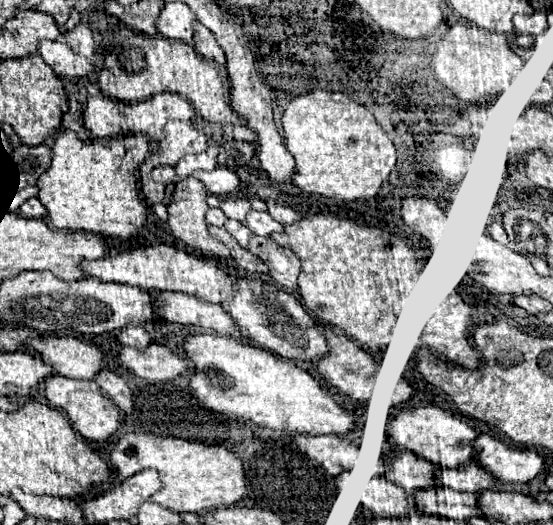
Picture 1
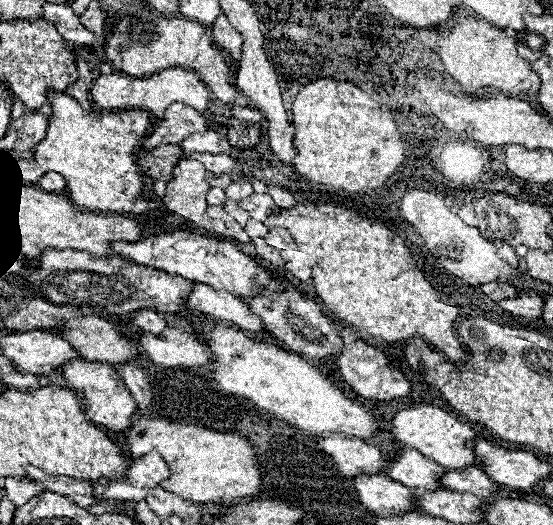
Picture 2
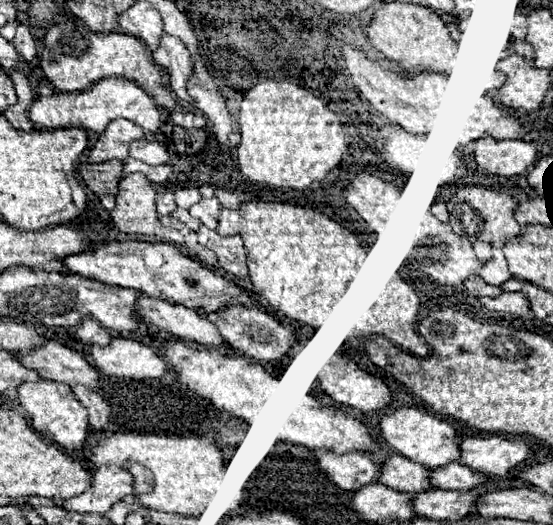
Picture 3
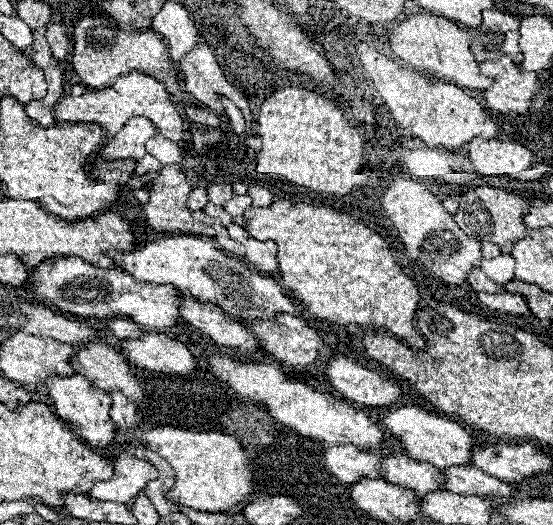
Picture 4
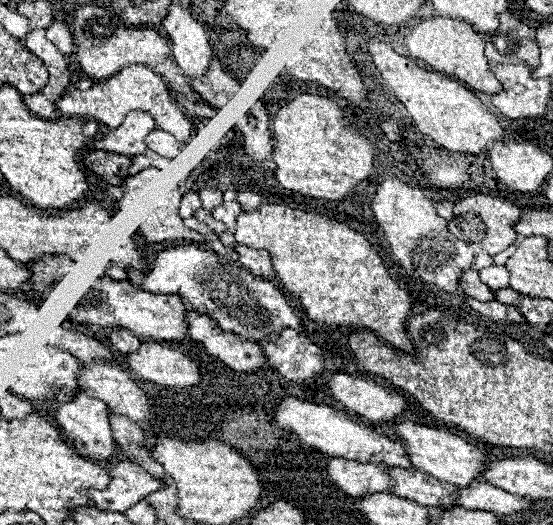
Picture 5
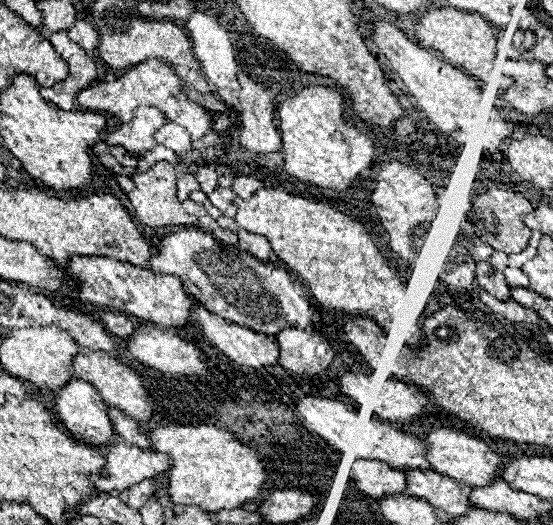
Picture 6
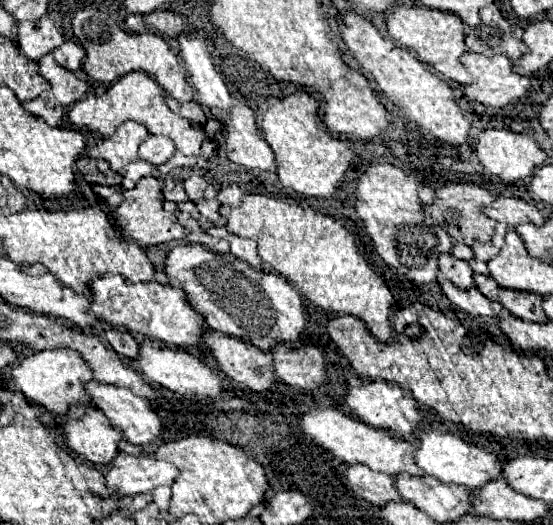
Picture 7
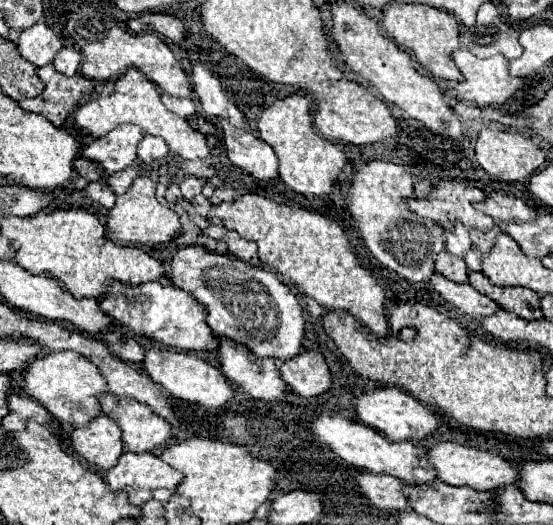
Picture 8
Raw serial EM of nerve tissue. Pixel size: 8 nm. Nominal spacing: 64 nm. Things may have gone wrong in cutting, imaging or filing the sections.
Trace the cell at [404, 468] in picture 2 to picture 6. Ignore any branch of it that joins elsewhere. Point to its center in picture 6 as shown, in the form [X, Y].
[454, 498]

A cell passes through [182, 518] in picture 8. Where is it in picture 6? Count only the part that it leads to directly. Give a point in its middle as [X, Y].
[195, 524]

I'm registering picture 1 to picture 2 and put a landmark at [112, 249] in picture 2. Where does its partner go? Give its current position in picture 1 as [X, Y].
[93, 271]

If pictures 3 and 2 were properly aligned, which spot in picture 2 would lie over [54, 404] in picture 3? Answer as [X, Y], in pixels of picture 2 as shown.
[105, 391]

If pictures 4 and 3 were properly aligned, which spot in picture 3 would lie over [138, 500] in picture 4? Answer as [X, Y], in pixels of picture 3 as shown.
[123, 510]

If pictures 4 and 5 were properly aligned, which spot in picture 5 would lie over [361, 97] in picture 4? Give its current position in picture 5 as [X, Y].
[381, 102]

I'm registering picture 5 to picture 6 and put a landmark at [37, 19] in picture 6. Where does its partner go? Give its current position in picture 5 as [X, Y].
[13, 27]

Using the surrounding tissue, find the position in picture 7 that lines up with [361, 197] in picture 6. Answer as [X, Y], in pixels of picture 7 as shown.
[350, 202]

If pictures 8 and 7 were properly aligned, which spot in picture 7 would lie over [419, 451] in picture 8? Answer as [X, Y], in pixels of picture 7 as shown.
[419, 451]

